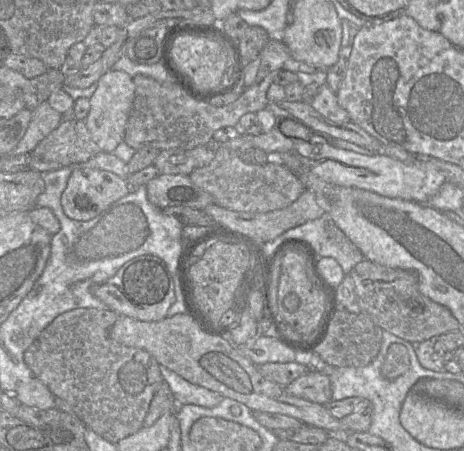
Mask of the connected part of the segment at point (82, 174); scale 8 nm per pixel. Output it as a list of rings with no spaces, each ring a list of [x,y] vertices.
[[[77,168],[71,173],[61,195],[61,206],[70,219],[88,221],[130,191],[126,179],[112,172]]]

